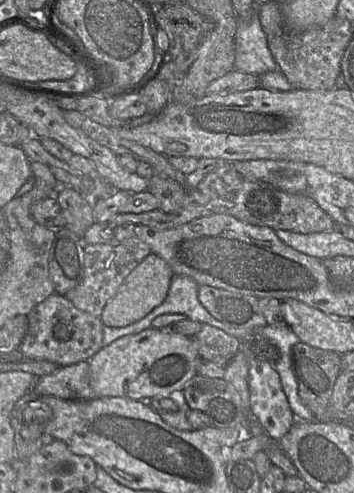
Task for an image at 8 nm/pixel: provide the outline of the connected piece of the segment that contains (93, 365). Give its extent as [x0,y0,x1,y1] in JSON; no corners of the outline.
[89,327,198,401]

